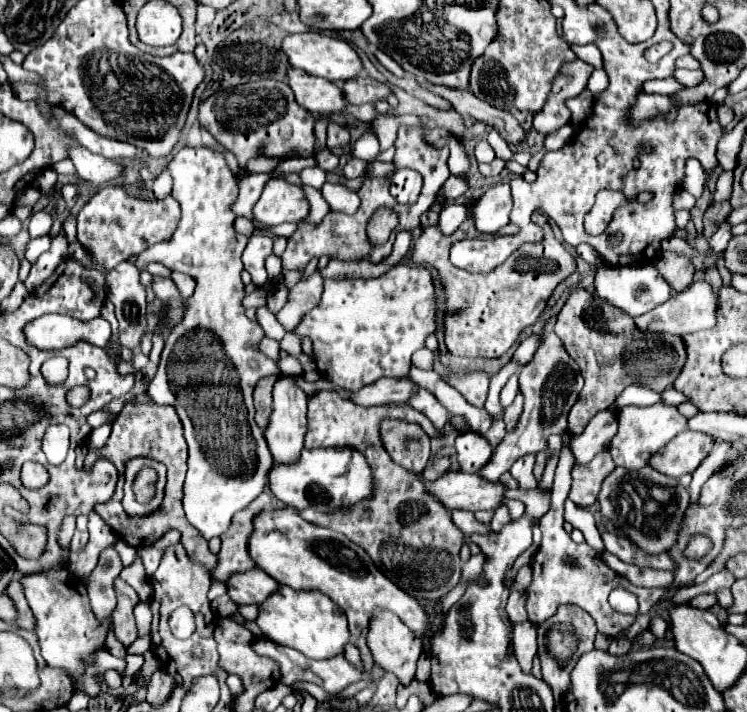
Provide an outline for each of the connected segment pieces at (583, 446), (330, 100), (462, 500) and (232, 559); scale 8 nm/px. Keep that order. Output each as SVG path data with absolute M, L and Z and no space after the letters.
M612 409L600 411L600 415L592 417L588 427L570 439L570 451L574 455L576 465L590 463L598 453L608 449L612 435L616 435L616 413Z
M288 69L288 83L296 95L296 101L314 115L340 113L346 107L342 89L328 79L308 75L300 69Z
M448 471L436 479L436 483L426 481L428 491L436 493L436 499L444 503L450 511L466 509L466 511L494 511L504 503L506 485L496 481L488 481L476 473L468 475L462 471Z
M263 492L256 497L256 501L250 507L236 513L236 519L232 519L232 527L222 535L222 549L218 553L218 567L212 573L212 579L228 581L230 575L256 567L256 563L252 561L252 557L248 553L248 539L254 531L252 519L266 509L272 509L272 495Z

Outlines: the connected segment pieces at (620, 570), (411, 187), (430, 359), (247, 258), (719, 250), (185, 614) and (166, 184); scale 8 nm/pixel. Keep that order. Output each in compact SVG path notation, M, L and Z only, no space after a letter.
M605 551L602 555L606 564L619 575L626 577L632 584L642 587L667 587L672 584L674 573L655 570L649 567L639 568L634 564L627 564Z
M398 169L392 177L390 195L402 205L412 205L412 203L416 203L420 189L422 189L422 177L418 171Z
M426 347L418 349L414 355L412 355L412 363L424 371L432 371L434 369L434 353Z
M254 233L246 245L242 253L242 263L244 269L252 275L252 281L260 287L264 287L268 275L264 269L264 261L272 251L272 243L270 243L270 235L262 235L262 233Z
M720 223L718 231L710 237L710 247L712 247L712 251L716 255L722 255L726 245L728 245L728 241L730 241L730 225L728 223Z
M187 607L179 608L178 611L174 611L174 613L170 615L169 626L174 637L178 637L178 639L188 639L196 628L194 614Z
M162 171L162 173L158 175L158 179L154 181L154 185L152 185L154 197L156 197L156 199L164 199L164 197L168 197L168 195L170 195L170 189L172 189L170 183L172 183L172 179L168 179L168 173Z

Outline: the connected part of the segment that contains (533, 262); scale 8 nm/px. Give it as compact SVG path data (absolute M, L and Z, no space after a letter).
M538 217L538 225L544 229L544 239L540 243L524 243L490 273L468 273L454 267L448 259L450 245L460 237L468 237L472 233L470 229L460 229L454 235L444 235L438 227L424 227L422 235L414 243L412 261L418 265L430 265L440 273L440 283L446 295L444 343L450 355L504 355L516 343L522 329L538 321L554 289L576 271L576 259L554 237L548 217Z

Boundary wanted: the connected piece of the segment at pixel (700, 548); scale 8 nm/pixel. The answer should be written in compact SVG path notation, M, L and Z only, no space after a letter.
M694 535L694 537L688 541L688 545L686 545L686 549L684 549L684 555L686 555L688 559L700 559L700 557L704 557L710 549L712 549L712 541L710 541L706 535Z

